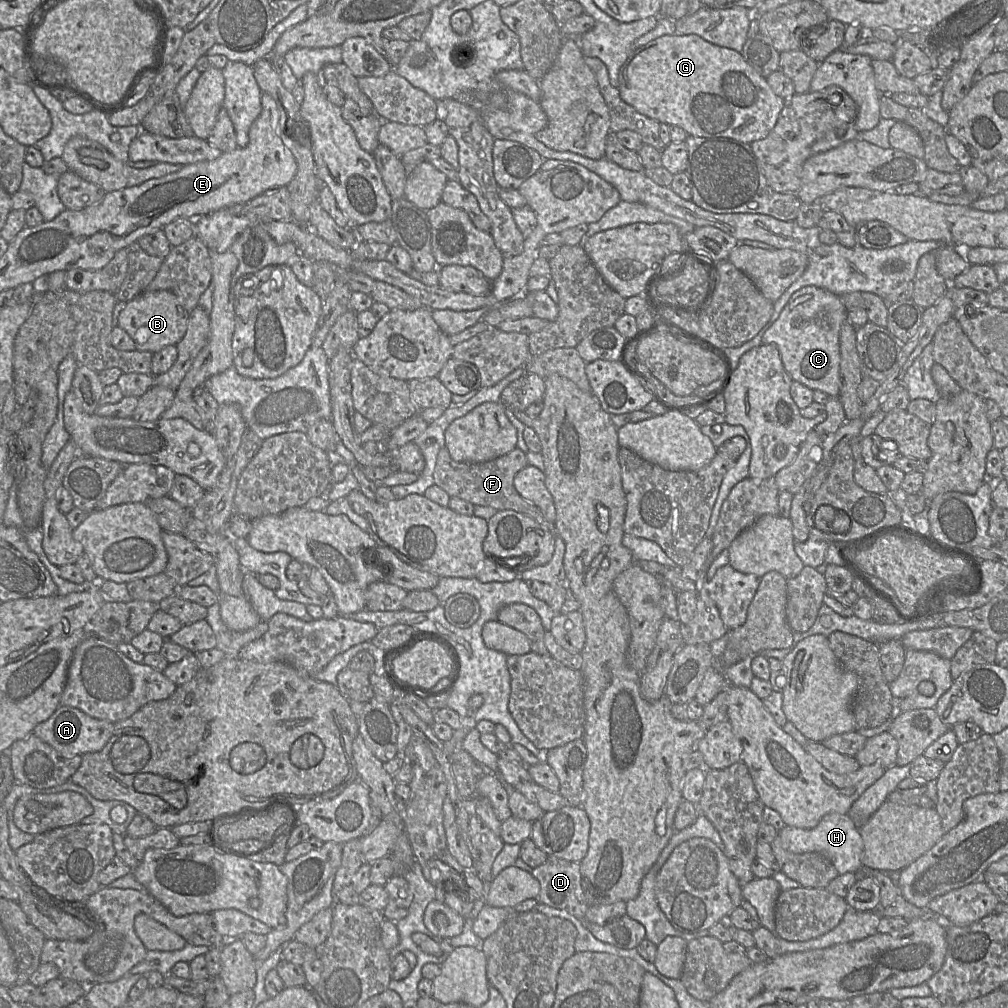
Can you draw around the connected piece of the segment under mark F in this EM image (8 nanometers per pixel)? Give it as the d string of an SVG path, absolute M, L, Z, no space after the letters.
M446 447L440 449L434 470L434 483L450 497L461 498L473 505L488 506L498 511L513 510L529 516L539 524L547 527L556 535L555 524L549 522L540 509L523 499L514 487L515 475L528 465L526 454L518 448L492 461L477 464L454 461Z

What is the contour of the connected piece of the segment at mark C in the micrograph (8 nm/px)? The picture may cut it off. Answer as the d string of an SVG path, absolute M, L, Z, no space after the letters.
M805 286L790 297L779 318L764 333L762 344L777 346L784 369L793 381L797 381L811 390L820 390L829 397L839 397L841 359L839 335L847 312L839 296L816 286Z

